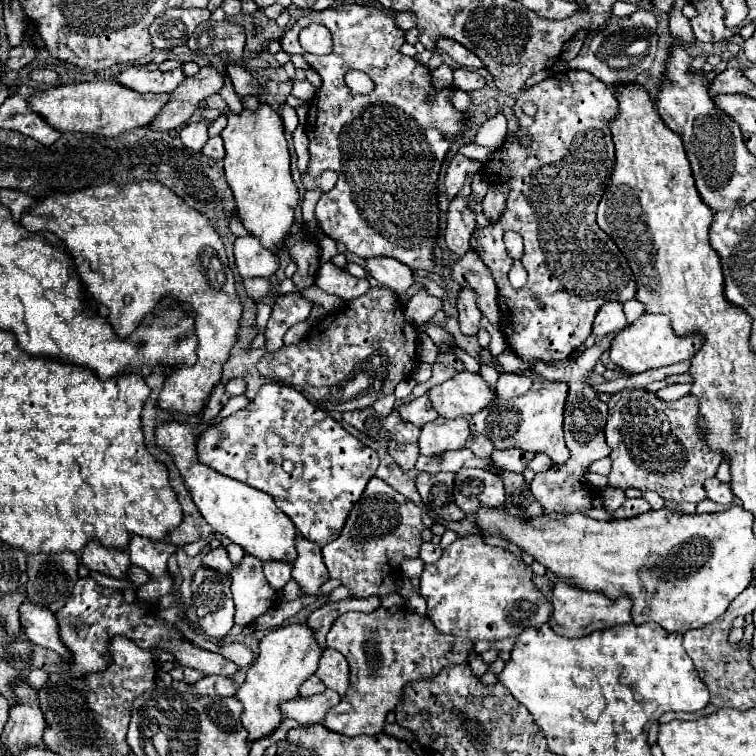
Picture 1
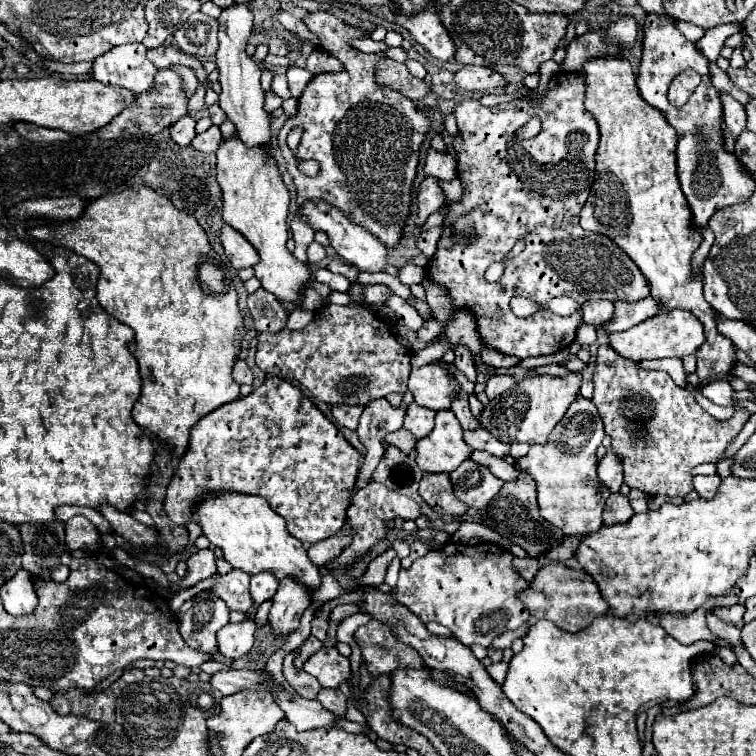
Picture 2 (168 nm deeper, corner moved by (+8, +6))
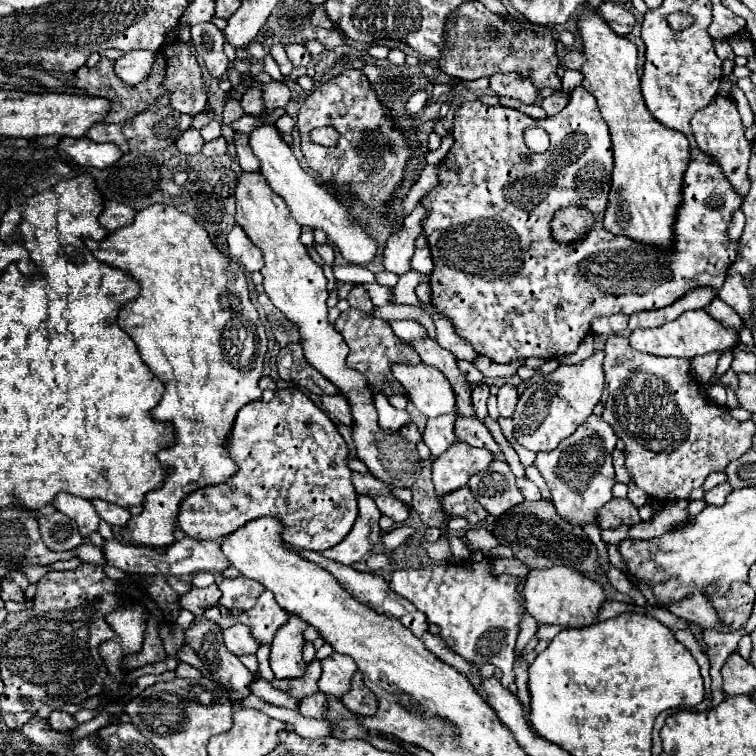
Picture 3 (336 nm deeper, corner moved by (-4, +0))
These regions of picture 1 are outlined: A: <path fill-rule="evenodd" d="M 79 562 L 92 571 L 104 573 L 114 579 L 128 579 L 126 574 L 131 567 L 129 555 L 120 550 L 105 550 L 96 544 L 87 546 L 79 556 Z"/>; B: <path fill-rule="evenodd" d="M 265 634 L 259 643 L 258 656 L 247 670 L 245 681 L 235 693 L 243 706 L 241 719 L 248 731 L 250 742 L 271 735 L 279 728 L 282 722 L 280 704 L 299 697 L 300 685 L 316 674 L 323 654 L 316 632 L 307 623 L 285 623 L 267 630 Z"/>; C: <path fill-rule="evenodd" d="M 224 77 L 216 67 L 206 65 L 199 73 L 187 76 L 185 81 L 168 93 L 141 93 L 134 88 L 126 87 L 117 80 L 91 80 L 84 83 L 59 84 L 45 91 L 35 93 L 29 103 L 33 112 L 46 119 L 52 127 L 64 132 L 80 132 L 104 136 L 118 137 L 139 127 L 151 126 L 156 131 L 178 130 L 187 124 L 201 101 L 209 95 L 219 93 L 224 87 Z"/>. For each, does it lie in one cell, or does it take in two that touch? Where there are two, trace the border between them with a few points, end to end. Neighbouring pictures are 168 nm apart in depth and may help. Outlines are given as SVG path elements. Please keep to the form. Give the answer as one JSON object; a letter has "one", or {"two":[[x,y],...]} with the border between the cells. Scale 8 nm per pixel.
{"A":"one","B":"one","C":{"two":[[170,94],[168,100],[150,125]]}}

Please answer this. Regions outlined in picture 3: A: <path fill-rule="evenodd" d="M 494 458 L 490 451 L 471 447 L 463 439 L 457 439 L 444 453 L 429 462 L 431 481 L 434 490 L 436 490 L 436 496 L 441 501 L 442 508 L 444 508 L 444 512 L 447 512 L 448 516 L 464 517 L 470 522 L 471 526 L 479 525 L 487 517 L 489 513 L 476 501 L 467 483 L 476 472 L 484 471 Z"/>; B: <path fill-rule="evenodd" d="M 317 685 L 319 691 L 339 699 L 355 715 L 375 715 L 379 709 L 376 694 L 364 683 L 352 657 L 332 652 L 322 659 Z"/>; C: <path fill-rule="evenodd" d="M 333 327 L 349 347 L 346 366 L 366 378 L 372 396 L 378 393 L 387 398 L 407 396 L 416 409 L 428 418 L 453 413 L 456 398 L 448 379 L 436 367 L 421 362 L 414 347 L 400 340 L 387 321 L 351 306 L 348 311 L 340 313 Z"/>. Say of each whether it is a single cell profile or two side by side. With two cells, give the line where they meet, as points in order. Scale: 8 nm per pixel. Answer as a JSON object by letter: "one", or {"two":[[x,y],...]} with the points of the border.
{"A":{"two":[[466,486],[445,493],[440,498],[441,500]]},"B":{"two":[[357,670],[351,676],[349,689],[339,699]]},"C":{"two":[[420,362],[414,365],[397,363],[391,368],[393,376],[404,388],[407,395]]}}

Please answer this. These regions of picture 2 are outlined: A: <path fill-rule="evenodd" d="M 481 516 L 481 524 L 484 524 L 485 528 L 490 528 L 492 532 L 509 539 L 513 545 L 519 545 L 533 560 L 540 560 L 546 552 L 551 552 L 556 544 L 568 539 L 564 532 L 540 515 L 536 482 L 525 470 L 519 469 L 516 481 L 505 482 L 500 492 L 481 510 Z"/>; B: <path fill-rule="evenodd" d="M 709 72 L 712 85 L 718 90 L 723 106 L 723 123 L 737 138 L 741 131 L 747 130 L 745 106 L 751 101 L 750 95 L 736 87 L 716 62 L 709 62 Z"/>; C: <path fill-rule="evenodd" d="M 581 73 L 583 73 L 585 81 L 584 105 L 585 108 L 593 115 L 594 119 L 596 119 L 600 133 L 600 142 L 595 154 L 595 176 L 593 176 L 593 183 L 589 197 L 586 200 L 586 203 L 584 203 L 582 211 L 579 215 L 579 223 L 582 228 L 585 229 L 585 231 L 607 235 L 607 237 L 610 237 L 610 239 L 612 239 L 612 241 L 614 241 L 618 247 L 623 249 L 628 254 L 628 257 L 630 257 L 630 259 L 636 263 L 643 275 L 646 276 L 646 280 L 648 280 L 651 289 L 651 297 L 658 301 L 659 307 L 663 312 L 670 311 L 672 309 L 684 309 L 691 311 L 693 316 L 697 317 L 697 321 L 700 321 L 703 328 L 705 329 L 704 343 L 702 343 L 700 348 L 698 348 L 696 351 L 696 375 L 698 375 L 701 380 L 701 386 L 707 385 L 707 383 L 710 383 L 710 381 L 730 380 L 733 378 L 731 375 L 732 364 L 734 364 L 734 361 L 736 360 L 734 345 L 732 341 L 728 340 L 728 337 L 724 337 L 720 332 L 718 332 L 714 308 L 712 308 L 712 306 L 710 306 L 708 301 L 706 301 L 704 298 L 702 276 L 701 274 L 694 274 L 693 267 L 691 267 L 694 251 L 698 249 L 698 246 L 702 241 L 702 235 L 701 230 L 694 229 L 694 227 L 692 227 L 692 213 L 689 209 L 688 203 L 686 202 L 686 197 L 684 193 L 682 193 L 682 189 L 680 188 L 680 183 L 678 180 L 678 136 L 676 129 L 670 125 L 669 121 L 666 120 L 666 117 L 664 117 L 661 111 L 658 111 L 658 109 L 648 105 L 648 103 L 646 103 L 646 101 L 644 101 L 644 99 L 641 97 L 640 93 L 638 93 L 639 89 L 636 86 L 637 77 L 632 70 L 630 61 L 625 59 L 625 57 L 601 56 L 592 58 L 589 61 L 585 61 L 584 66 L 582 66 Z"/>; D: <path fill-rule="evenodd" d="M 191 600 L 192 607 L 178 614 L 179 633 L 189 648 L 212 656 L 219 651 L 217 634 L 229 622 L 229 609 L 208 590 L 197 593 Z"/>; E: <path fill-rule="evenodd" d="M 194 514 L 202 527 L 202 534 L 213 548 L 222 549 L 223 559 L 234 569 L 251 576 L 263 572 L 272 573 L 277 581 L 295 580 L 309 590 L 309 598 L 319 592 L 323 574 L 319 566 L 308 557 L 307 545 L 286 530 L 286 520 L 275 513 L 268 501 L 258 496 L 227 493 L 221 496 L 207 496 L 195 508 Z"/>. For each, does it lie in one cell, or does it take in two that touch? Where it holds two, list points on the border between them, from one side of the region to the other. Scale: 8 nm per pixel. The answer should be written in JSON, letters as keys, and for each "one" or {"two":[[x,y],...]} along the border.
{"A":"one","B":{"two":[[719,92],[727,92],[744,106]]},"C":"one","D":"one","E":"one"}

